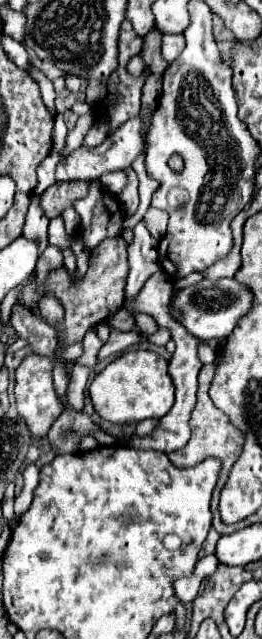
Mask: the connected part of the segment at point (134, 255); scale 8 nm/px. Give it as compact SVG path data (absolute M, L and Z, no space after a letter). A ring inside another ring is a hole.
M143 220L133 228L133 240L127 246L127 256L129 256L129 278L125 288L125 302L137 296L139 288L151 274L161 270L161 266L157 264L159 262L157 240L149 234Z

